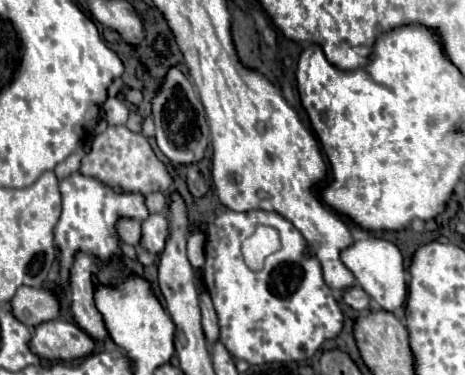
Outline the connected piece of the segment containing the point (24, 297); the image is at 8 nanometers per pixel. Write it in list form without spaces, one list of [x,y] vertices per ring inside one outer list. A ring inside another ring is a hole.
[[[22,286],[12,298],[12,314],[16,320],[28,328],[36,328],[46,320],[56,320],[60,316],[60,300],[50,288],[30,288]]]

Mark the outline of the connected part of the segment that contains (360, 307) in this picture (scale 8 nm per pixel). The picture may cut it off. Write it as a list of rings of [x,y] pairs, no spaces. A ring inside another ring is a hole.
[[[354,284],[354,286],[350,286],[350,288],[344,290],[342,302],[348,304],[348,306],[352,306],[352,308],[358,310],[358,312],[372,310],[372,306],[374,306],[374,304],[372,304],[372,298],[370,298],[358,284]]]

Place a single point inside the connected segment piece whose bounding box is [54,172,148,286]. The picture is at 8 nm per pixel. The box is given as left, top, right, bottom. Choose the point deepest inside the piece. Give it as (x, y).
(89, 209)

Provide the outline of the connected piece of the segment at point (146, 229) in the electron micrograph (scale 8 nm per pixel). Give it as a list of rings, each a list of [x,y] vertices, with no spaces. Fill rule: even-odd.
[[[150,214],[142,222],[140,246],[152,254],[160,254],[164,250],[168,230],[170,230],[170,226],[168,226],[168,218],[164,214]]]

